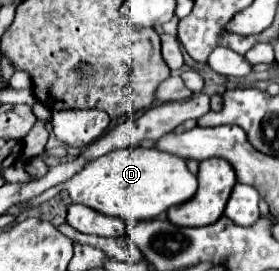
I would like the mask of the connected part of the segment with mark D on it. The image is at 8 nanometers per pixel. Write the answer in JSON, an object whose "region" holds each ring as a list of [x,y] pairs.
{"region":[[[144,147],[116,149],[90,161],[78,175],[74,175],[66,183],[52,187],[21,205],[28,210],[66,190],[74,203],[88,205],[104,215],[120,217],[128,223],[134,223],[154,219],[160,213],[168,211],[172,205],[186,203],[188,199],[194,197],[196,187],[198,187],[196,175],[192,175],[186,167],[186,161],[176,155]]]}

